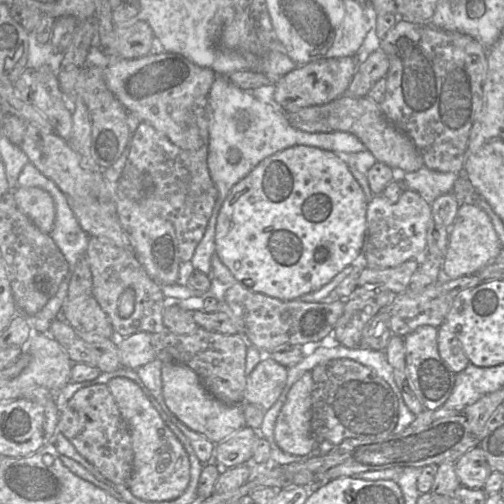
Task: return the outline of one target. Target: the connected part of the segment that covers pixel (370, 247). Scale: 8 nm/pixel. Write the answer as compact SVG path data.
M406 188L394 203L382 195L374 196L368 202L366 212L366 235L362 249L366 267L386 269L413 258L421 258L426 253L426 234L430 218L431 204L410 189Z

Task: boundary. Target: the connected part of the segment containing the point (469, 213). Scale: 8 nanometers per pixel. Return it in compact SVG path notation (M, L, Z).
M473 203L461 204L449 231L448 245L442 265L443 279L474 275L497 257L502 244L488 214Z

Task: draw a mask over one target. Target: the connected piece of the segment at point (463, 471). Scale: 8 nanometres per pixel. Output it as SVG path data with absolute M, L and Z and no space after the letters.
M479 446L466 452L454 463L454 466L461 485L473 489L482 489L492 472Z

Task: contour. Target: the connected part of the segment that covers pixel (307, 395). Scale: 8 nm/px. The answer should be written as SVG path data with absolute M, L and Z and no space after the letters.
M304 372L290 388L277 416L275 442L289 454L309 455L311 451L312 389L312 373Z

